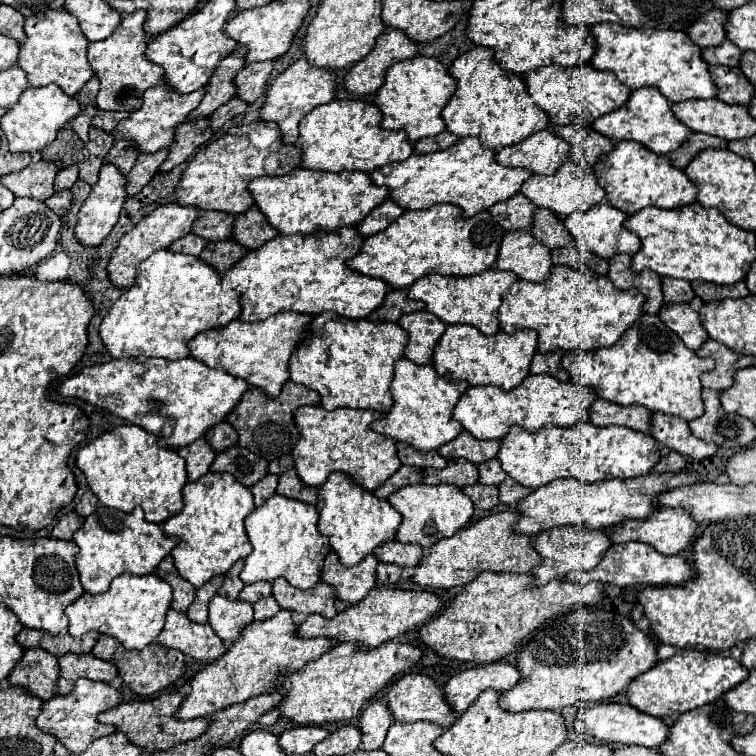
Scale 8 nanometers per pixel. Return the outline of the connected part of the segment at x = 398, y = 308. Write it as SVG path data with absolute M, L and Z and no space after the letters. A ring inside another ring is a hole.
M406 288L402 290L390 290L390 294L384 298L382 306L376 310L380 320L388 320L388 322L396 322L402 314L406 312L414 312L414 310L422 310L424 304L422 302L414 302L406 296Z

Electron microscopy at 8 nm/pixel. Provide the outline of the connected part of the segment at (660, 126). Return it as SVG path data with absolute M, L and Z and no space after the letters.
M640 88L640 90L632 90L628 102L618 108L612 110L608 114L604 114L602 118L596 118L596 122L592 122L592 128L610 138L612 142L620 142L620 140L634 140L644 144L648 150L656 152L656 154L670 154L672 150L676 150L692 132L682 126L680 122L676 122L676 116L670 110L668 100L654 88Z

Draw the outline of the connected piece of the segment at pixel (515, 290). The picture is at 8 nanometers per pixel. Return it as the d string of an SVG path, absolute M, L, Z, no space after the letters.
M554 266L550 276L542 284L516 280L510 290L504 292L498 320L504 332L512 332L518 328L530 328L538 334L538 352L560 350L592 350L602 346L612 346L642 314L644 296L638 290L616 290L606 276L600 276L586 268L570 268L570 266Z

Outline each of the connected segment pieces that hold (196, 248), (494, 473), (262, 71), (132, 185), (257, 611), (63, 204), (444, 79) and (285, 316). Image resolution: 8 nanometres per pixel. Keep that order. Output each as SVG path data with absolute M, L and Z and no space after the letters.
M188 234L188 236L184 236L184 238L176 240L176 242L172 242L172 244L168 246L168 250L170 250L170 252L182 252L182 254L198 256L198 254L204 250L206 244L208 244L208 242L206 242L204 238L194 236L194 234Z
M492 458L488 462L478 464L478 474L480 474L480 478L478 478L480 484L494 484L494 486L498 486L506 478L506 472L502 470L498 458Z
M268 60L244 66L234 78L236 98L244 100L246 104L260 98L264 94L264 90L266 90L266 82L270 78L272 68L274 68L274 62L268 62Z
M158 150L156 154L140 154L136 158L134 168L126 174L126 194L134 196L138 194L156 174L158 166L166 160L168 150Z
M272 596L262 598L252 608L254 608L254 620L266 620L266 618L272 618L276 612L280 612L280 606L276 604L276 600Z
M60 190L54 196L50 196L44 204L48 204L48 208L52 212L56 212L58 216L64 216L72 204L72 194L70 194L70 190Z
M414 56L410 60L396 62L386 70L384 84L378 88L374 98L374 104L382 112L380 126L384 130L404 130L412 142L440 134L444 130L444 120L440 112L454 94L454 90L456 90L456 80L436 58Z
M280 312L266 320L248 324L232 320L224 328L214 328L198 334L190 342L190 354L204 362L210 368L222 368L228 374L246 380L250 386L264 390L266 396L276 396L282 390L282 384L288 380L288 360L300 342L300 330L304 332L312 316L296 312Z

